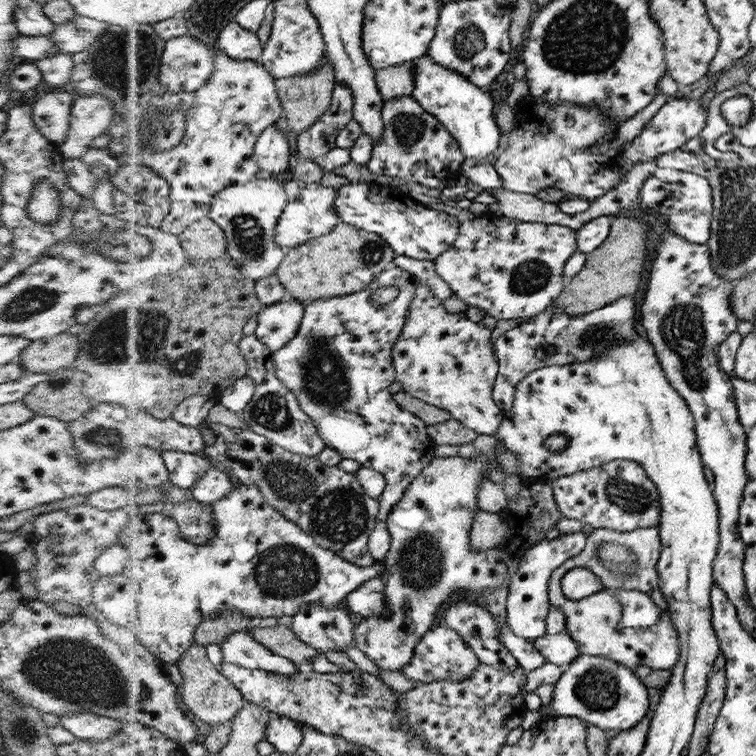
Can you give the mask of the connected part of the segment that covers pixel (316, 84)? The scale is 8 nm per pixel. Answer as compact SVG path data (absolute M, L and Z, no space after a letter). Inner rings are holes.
M328 57L326 62L324 62L324 68L320 68L320 72L316 72L316 74L312 72L310 76L276 79L284 115L289 118L293 130L298 134L306 132L330 110L333 105L335 87L337 86L336 72L337 70L332 64L332 60Z

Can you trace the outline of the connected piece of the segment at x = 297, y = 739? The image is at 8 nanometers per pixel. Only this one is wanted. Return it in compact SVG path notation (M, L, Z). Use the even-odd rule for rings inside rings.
M274 714L267 728L267 740L276 751L296 754L304 744L304 723L289 716Z

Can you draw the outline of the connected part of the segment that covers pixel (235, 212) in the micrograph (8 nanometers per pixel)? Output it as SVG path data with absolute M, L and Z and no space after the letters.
M276 175L254 179L250 183L234 185L214 196L210 216L227 232L228 255L236 259L250 280L266 280L278 273L288 251L277 241L280 219L291 201L287 191L288 181L278 180Z

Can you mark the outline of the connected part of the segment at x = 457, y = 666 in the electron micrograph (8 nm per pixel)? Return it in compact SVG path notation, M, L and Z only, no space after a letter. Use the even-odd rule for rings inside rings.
M441 624L423 636L422 642L415 648L414 658L401 673L417 683L434 683L438 679L461 681L474 674L479 664L479 657L475 655L474 649L467 644L462 635Z

